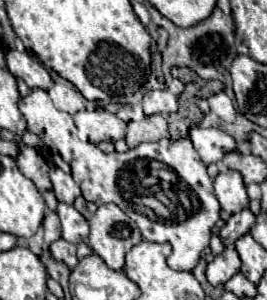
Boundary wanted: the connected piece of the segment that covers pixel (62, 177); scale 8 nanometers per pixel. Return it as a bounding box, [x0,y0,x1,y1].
[50,168,80,204]

